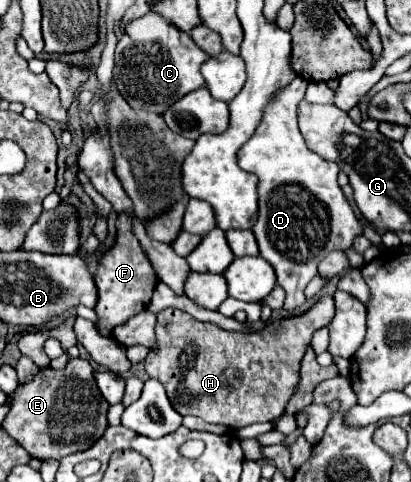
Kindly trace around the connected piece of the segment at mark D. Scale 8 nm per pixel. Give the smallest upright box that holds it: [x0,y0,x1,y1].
[238,77,362,313]

